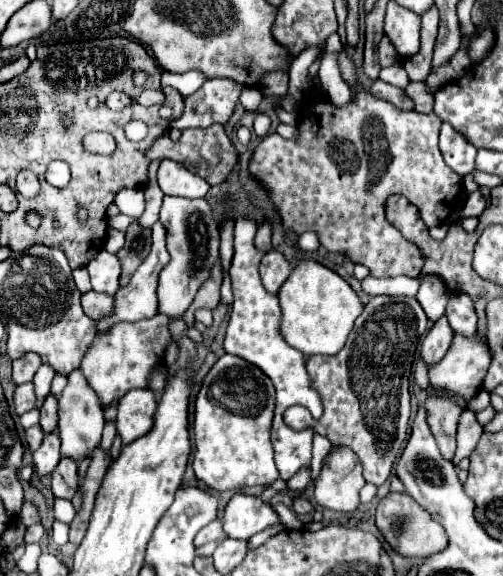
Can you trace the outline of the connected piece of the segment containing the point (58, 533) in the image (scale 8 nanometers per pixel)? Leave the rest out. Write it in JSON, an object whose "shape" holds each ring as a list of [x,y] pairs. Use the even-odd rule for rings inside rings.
{"shape":[[[55,520],[55,522],[53,522],[52,538],[57,546],[61,546],[61,544],[65,545],[66,543],[68,543],[69,524],[65,524],[65,522],[59,522],[59,520]]]}

